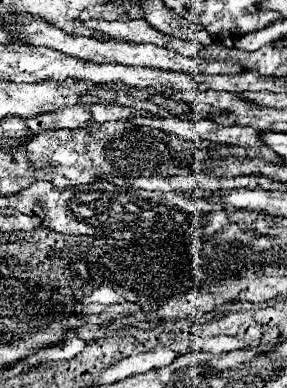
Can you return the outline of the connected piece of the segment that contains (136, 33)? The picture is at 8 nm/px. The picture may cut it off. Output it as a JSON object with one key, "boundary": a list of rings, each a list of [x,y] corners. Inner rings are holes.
{"boundary":[[[144,18],[128,21],[87,20],[87,28],[109,36],[111,40],[123,42],[153,42],[157,46],[167,48],[167,36],[153,30]],[[157,36],[157,38],[155,38]]]}

